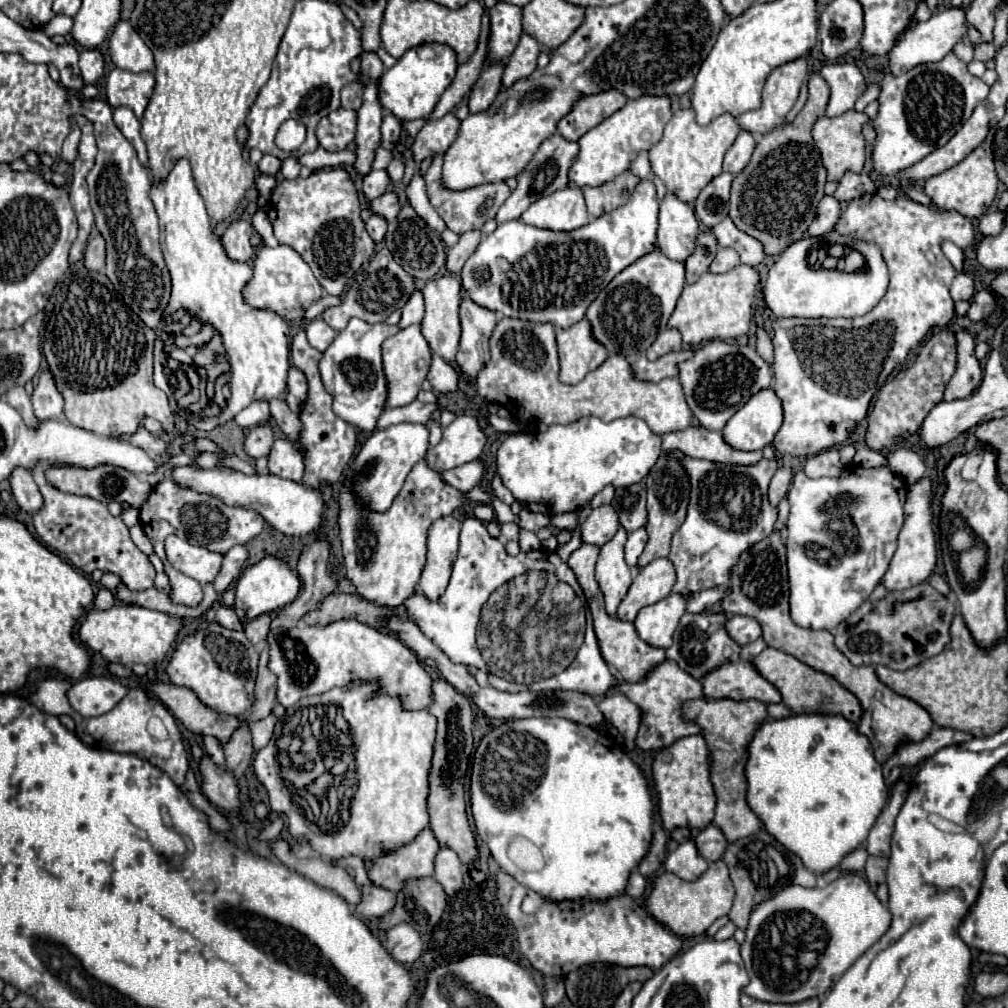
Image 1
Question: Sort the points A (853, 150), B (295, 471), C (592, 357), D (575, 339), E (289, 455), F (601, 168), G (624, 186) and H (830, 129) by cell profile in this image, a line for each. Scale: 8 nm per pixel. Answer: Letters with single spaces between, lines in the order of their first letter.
A H
B E
C D
F
G

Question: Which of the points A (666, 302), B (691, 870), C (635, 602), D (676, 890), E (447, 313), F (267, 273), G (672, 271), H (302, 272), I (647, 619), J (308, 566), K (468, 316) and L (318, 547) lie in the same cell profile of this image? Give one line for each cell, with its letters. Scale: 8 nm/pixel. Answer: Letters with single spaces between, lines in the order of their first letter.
A G
B
C
D
E
F H
I
J L
K

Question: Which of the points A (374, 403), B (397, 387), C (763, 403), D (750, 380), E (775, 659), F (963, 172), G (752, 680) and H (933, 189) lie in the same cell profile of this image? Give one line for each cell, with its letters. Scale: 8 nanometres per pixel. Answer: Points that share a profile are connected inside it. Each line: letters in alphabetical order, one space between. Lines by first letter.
A
B
C
D
E
F H
G

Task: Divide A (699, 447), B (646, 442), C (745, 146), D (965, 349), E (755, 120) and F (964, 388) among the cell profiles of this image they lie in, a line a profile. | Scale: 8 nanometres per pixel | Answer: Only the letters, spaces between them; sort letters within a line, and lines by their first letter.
A
B
C
D F
E

